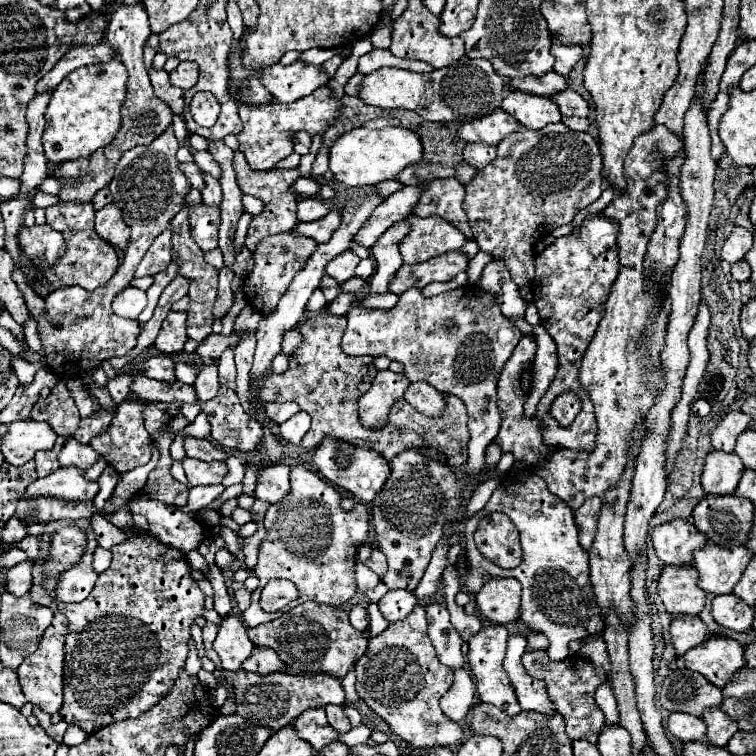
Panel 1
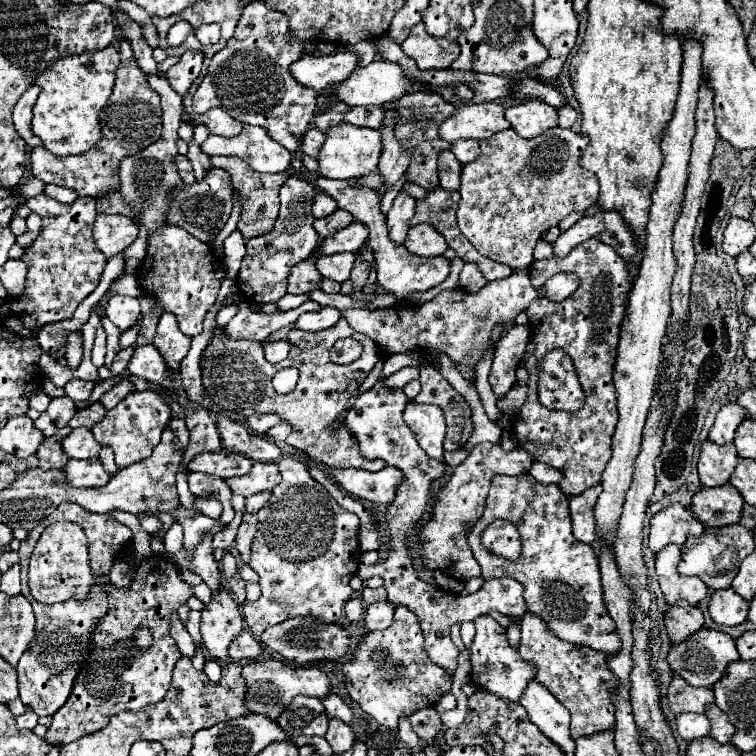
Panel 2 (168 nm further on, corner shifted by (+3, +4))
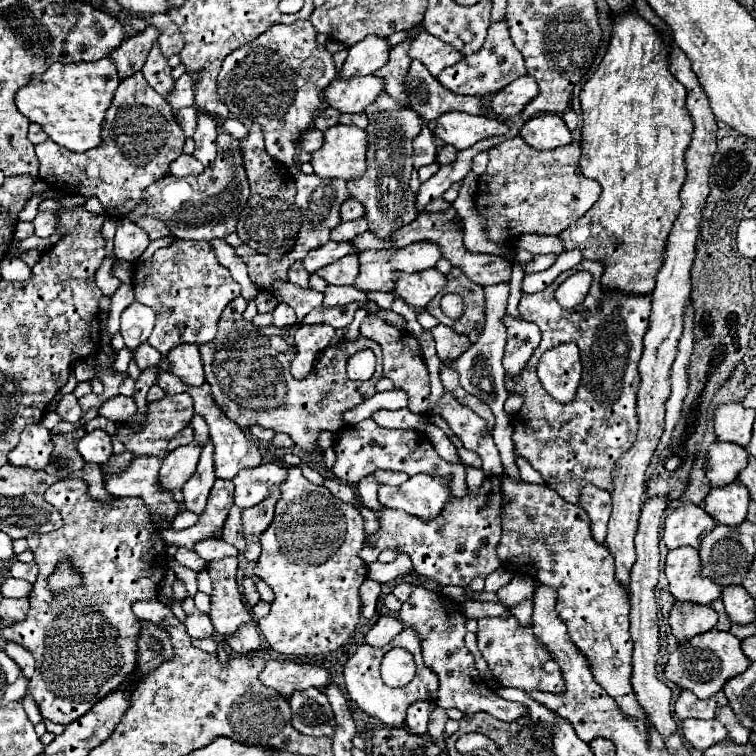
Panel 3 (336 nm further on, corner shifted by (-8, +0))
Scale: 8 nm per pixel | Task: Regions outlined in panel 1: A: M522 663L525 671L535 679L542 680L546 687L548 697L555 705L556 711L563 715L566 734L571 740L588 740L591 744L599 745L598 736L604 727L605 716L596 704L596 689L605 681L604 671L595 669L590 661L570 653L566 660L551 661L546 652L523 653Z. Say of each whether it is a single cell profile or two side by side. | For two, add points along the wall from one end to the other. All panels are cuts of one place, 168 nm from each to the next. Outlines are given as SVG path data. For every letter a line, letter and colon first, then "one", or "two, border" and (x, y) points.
A: one

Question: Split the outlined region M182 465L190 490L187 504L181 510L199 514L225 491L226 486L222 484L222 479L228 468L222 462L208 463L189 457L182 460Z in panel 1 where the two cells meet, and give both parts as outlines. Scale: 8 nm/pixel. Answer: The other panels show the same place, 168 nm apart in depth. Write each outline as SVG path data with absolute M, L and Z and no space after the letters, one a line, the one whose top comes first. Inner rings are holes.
M189 457L182 460L182 465L188 480L188 487L220 484L228 470L222 462L208 463Z
M222 483L190 487L187 504L182 506L181 510L187 513L199 514L205 507L210 507L213 501L221 496L222 492L225 491L225 487Z

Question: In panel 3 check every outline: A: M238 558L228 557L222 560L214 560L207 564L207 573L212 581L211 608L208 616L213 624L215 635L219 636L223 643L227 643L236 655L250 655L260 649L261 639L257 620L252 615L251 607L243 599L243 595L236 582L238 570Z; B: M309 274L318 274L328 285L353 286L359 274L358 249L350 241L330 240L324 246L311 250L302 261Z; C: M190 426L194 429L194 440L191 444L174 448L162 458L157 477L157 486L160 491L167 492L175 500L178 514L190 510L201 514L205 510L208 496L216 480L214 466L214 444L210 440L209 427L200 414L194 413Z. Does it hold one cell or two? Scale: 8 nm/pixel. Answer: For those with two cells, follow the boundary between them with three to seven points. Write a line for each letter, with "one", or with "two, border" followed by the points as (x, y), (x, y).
A: two, border (254, 620), (244, 623), (227, 642)
B: two, border (357, 254), (347, 254), (340, 259), (323, 265), (315, 272)
C: two, border (209, 439), (202, 445), (196, 468), (184, 482), (182, 488), (183, 502), (187, 509)

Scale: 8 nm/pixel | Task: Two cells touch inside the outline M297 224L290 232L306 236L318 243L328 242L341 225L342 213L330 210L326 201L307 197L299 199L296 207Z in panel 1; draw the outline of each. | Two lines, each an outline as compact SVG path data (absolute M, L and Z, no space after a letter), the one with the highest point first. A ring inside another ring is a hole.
M307 197L299 199L296 207L296 216L298 222L314 222L323 218L330 211L326 201L319 198Z
M333 209L323 218L314 222L298 222L291 228L290 232L306 236L318 243L328 242L333 232L338 231L341 225L342 213Z

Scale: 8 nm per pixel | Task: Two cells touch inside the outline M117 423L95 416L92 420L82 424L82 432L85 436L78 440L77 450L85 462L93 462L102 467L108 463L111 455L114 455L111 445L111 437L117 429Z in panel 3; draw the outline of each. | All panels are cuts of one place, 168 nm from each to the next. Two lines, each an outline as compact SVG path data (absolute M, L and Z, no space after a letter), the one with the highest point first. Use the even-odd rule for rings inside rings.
M98 415L92 420L89 420L89 422L82 424L82 428L85 427L85 429L82 429L82 432L89 433L95 429L101 429L104 432L107 432L107 434L113 435L117 429L117 425L116 422L112 422L112 420L108 420L107 418Z
M101 429L92 430L84 435L81 440L78 440L76 447L83 460L86 463L98 464L100 467L108 463L111 455L114 455L111 445L112 435Z

